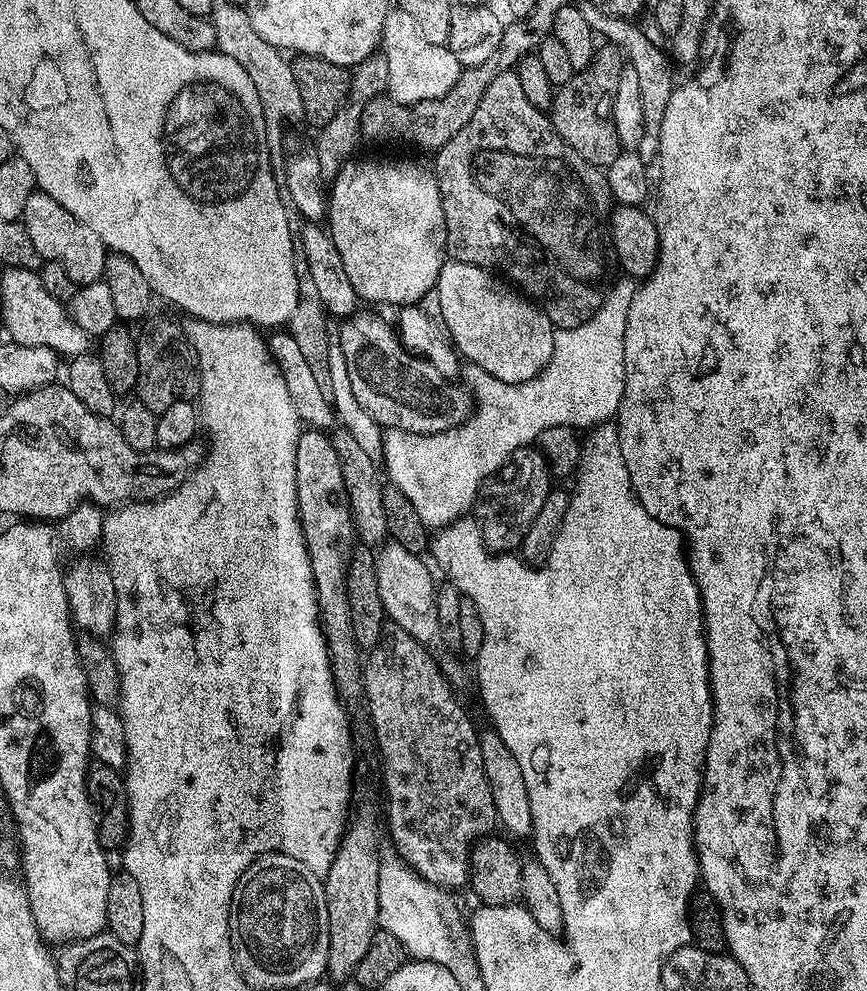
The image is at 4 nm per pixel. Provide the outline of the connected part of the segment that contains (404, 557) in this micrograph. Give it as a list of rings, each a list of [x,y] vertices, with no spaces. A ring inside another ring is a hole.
[[[388,542],[376,556],[378,594],[382,597],[385,617],[392,620],[397,629],[425,646],[441,639],[441,624],[438,618],[436,596],[438,584],[432,581],[432,572],[424,565],[423,555],[406,550],[406,546]]]

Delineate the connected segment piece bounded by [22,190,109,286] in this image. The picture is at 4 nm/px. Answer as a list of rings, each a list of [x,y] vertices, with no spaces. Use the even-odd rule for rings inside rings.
[[[39,190],[32,192],[30,198],[26,198],[22,222],[26,226],[26,234],[30,234],[30,239],[34,241],[34,250],[38,250],[41,261],[58,262],[77,286],[93,284],[103,277],[109,253],[102,238],[98,238],[98,234],[94,234],[94,230],[90,230],[86,222],[78,222],[78,218],[74,218],[70,210],[62,210],[62,206],[58,206],[58,202],[50,198],[50,194]]]

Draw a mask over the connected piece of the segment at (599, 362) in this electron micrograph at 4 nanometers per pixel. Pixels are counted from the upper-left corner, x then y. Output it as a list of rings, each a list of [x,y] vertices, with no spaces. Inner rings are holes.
[[[617,279],[608,289],[602,306],[598,306],[598,310],[591,318],[573,328],[556,328],[554,354],[550,354],[550,362],[543,371],[526,382],[521,384],[502,382],[502,378],[486,374],[482,366],[465,363],[462,376],[463,379],[468,379],[467,387],[473,397],[478,398],[478,403],[472,415],[463,424],[438,434],[418,434],[397,428],[387,429],[383,433],[383,471],[391,487],[402,490],[402,494],[410,498],[414,510],[418,510],[418,518],[422,518],[428,529],[446,528],[465,514],[471,513],[484,481],[493,476],[519,448],[535,445],[542,430],[550,430],[550,426],[591,430],[597,424],[609,423],[619,413],[626,378],[624,365],[626,318],[630,314],[630,302],[634,302],[637,287],[635,279]]]

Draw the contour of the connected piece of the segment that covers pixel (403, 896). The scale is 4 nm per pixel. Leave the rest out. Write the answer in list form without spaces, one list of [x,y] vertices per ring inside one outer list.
[[[403,862],[381,863],[378,898],[383,931],[394,934],[405,953],[413,960],[430,960],[455,969],[456,936],[452,933],[452,900],[445,889],[426,882]]]

